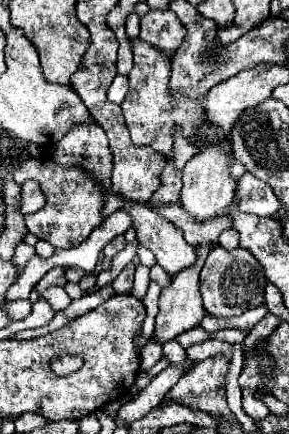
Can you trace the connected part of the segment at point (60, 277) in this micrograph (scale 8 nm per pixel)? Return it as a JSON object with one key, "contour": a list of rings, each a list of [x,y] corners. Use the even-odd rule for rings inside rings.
{"contour":[[[54,268],[54,270],[50,270],[50,272],[32,288],[28,300],[30,300],[30,302],[36,302],[46,288],[50,288],[50,286],[64,286],[64,284],[66,284],[64,270],[62,270],[62,268]]]}

